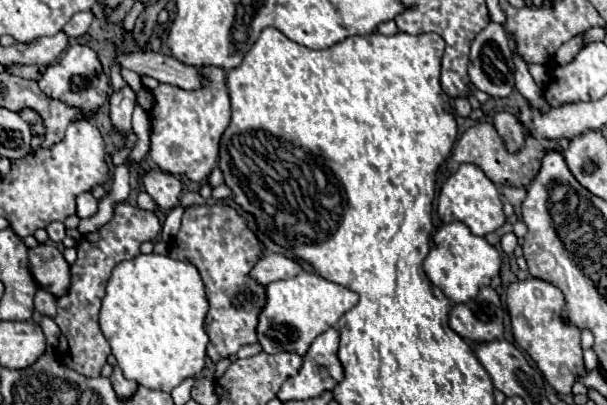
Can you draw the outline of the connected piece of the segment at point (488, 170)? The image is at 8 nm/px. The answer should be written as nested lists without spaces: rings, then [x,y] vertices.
[[[478,123],[464,131],[460,141],[456,143],[452,151],[452,161],[462,165],[462,163],[472,163],[480,167],[486,177],[496,183],[496,185],[508,185],[508,187],[528,187],[532,179],[540,171],[540,159],[546,151],[560,151],[564,153],[568,147],[566,139],[554,139],[554,143],[542,143],[542,139],[534,139],[534,135],[524,135],[524,145],[520,153],[510,153],[504,145],[504,139],[498,135],[498,131],[490,123]]]

